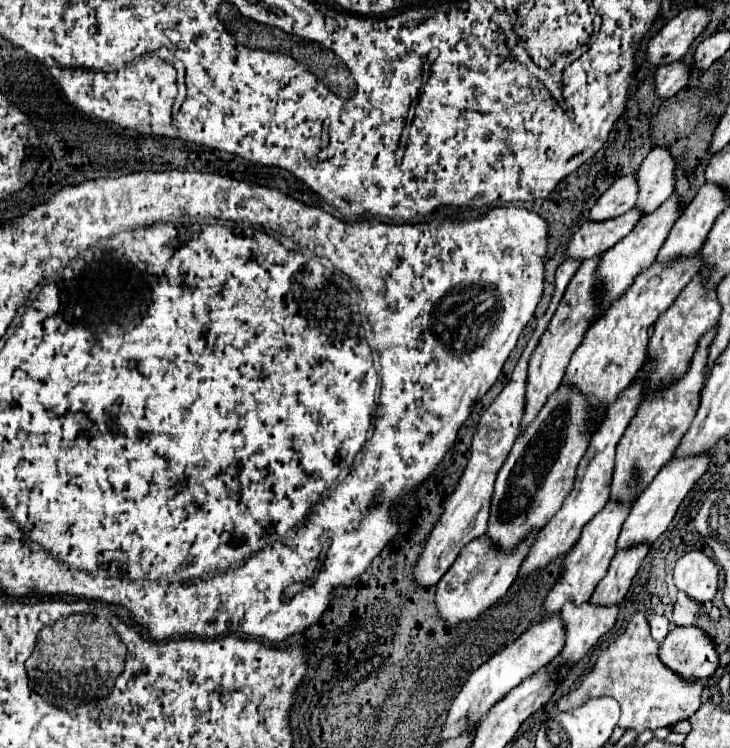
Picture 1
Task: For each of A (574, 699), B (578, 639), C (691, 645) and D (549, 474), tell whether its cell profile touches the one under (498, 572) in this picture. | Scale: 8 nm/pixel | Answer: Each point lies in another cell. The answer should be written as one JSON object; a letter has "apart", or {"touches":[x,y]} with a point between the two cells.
{"A":"apart","B":"apart","C":"apart","D":{"touches":[505,550]}}

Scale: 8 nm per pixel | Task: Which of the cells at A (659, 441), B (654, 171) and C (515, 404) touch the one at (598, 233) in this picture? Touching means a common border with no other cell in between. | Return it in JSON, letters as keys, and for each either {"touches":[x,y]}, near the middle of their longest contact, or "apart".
{"A":"apart","B":{"touches":[638,211]},"C":{"touches":[574,258]}}

